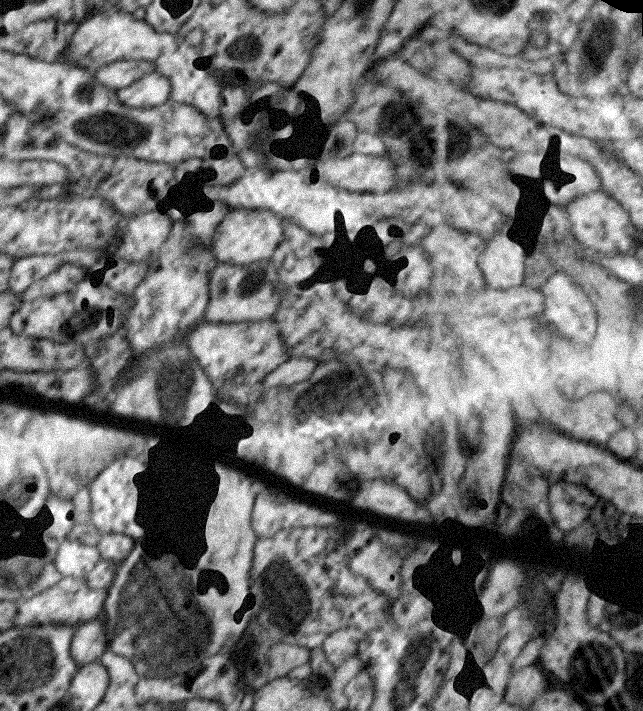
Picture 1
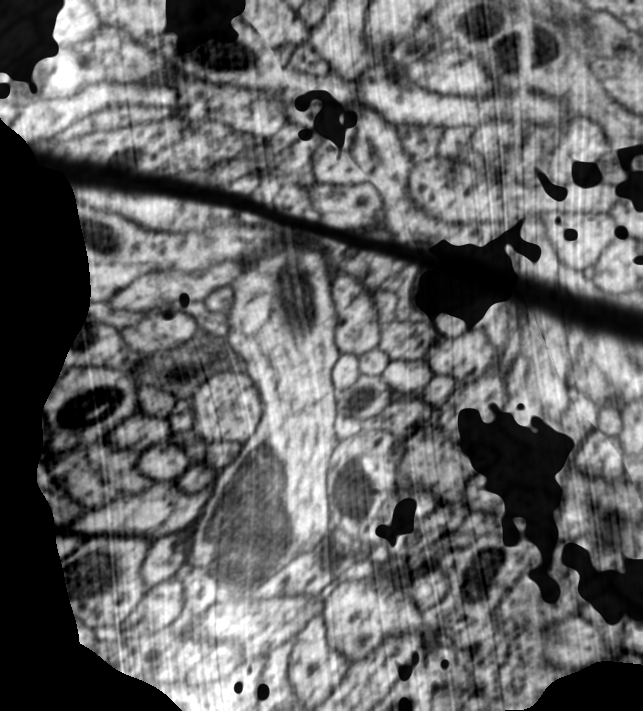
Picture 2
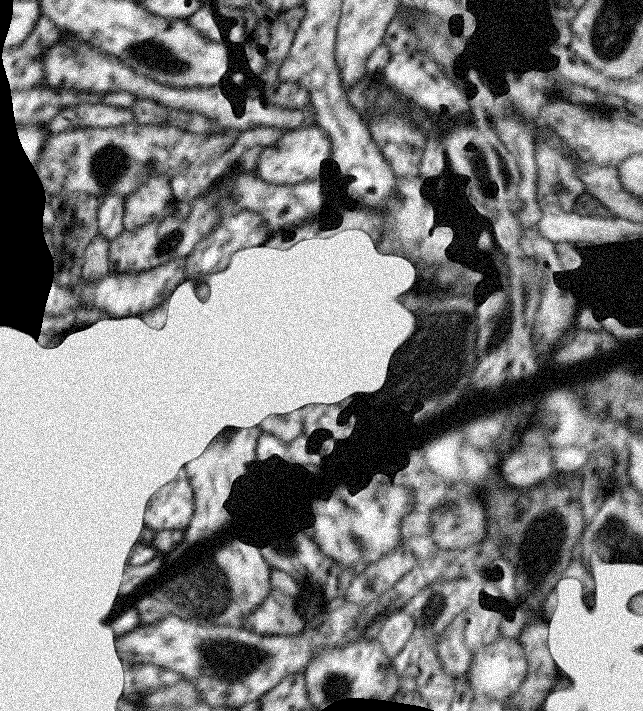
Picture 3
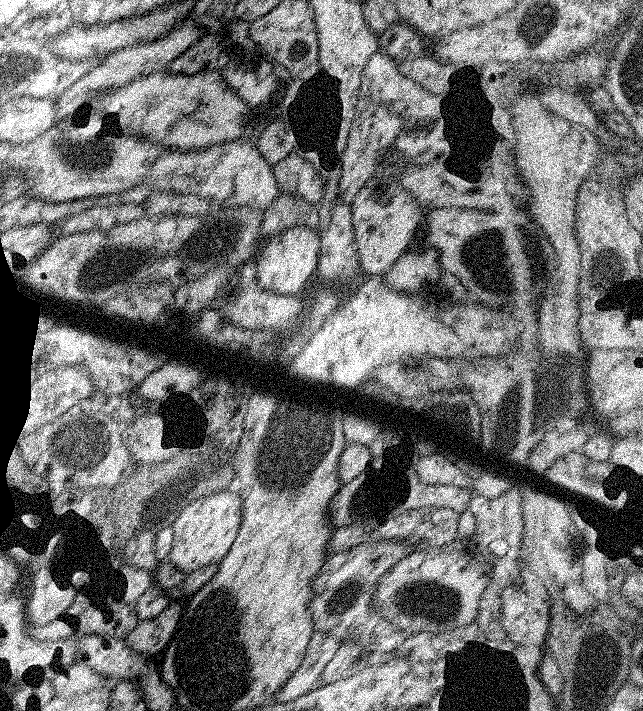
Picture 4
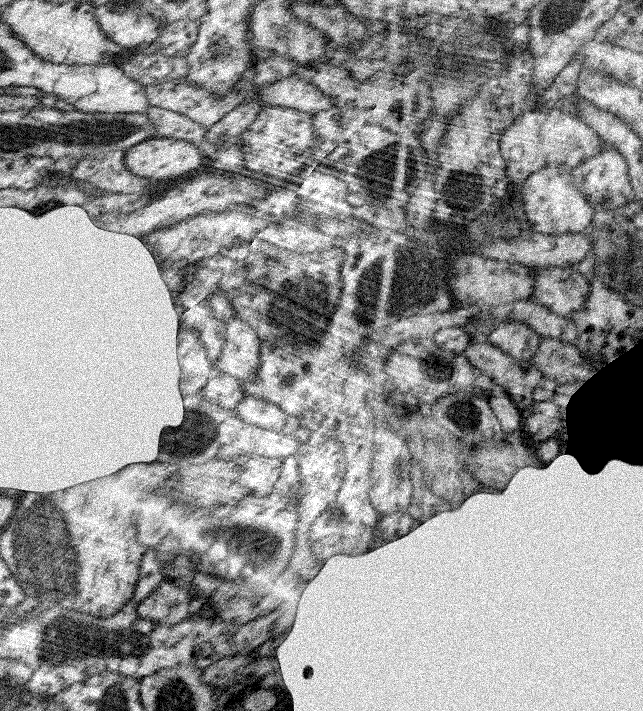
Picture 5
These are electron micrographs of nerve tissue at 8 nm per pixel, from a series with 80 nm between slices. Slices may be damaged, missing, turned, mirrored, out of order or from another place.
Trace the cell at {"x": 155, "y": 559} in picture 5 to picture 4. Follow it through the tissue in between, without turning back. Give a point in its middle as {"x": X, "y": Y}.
{"x": 320, "y": 651}

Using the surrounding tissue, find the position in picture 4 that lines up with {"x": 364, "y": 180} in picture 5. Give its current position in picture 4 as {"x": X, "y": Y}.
{"x": 463, "y": 267}

